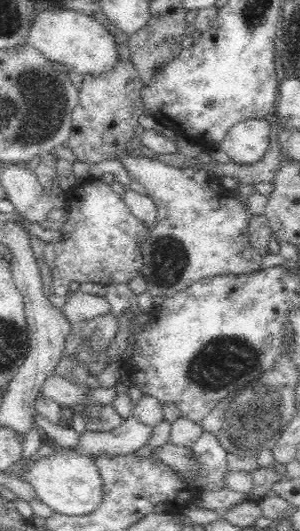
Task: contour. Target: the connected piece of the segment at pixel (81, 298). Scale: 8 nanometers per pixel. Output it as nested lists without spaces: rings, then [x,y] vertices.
[[[78,291],[69,293],[61,301],[63,301],[61,311],[73,330],[78,330],[81,322],[107,315],[111,311],[111,304],[103,295],[95,296]]]

